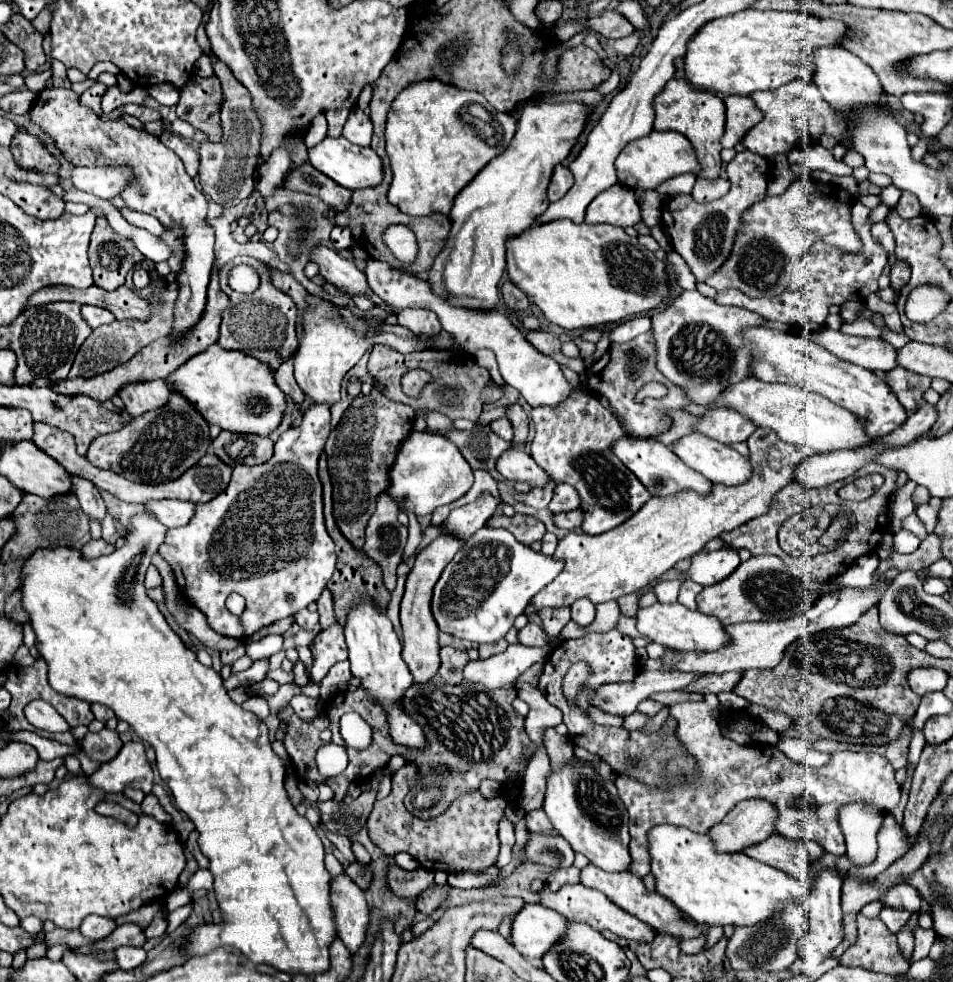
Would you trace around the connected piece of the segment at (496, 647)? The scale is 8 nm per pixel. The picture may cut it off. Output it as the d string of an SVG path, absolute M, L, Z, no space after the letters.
M504 639L496 641L496 643L486 643L486 645L480 645L478 651L480 651L480 657L492 657L496 653L502 653L504 649L508 647L508 643Z

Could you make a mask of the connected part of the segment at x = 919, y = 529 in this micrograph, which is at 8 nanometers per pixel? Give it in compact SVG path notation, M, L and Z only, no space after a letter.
M916 515L908 517L908 519L904 521L904 527L908 527L908 531L912 531L920 541L926 537L926 527L924 527L924 523L922 523Z

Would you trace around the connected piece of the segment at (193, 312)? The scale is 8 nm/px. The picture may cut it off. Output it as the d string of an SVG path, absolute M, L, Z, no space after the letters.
M64 87L44 89L36 95L30 109L32 121L40 125L66 155L72 165L122 165L128 163L134 169L134 181L122 193L126 205L134 211L154 215L166 231L180 231L184 247L184 261L176 271L178 299L174 303L174 321L168 333L170 341L180 341L202 319L206 309L206 287L210 281L214 261L214 227L206 221L208 199L196 189L192 177L184 171L180 157L164 147L156 135L134 129L124 121L100 121L98 115L78 103L78 95Z

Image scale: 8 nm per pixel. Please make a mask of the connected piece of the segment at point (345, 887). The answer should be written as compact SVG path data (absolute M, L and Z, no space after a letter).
M342 873L332 877L330 899L338 937L344 941L350 953L356 953L364 941L368 925L368 905L364 891L360 891L360 887L348 879L346 873Z

